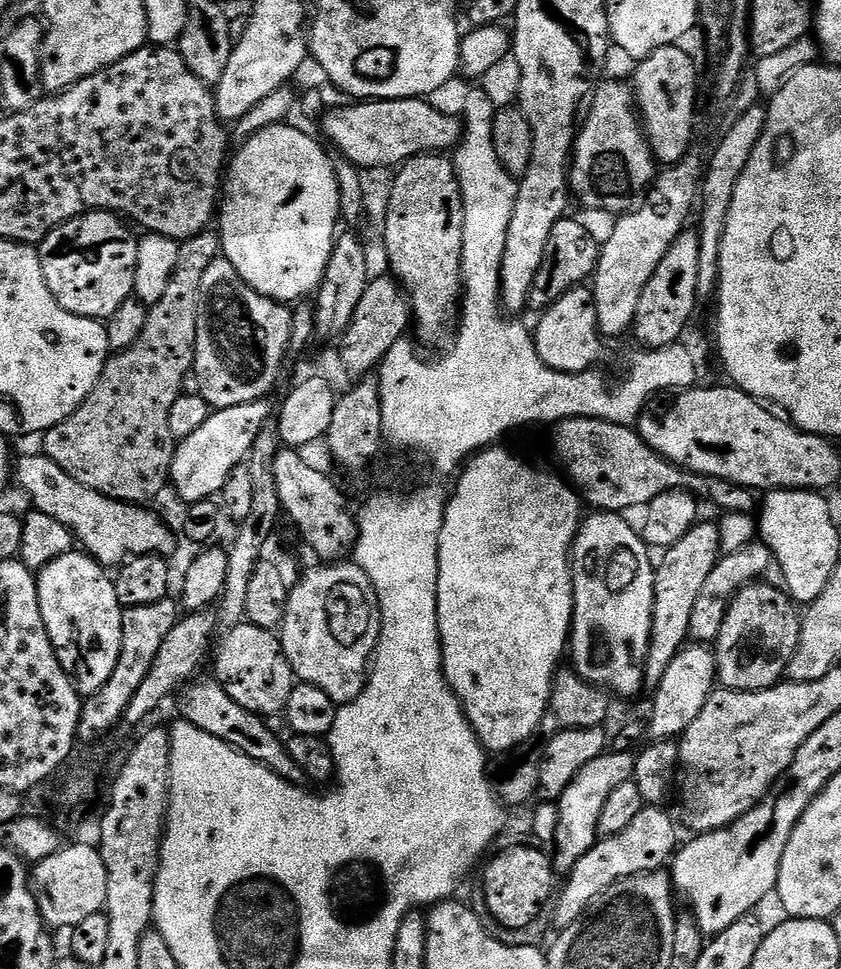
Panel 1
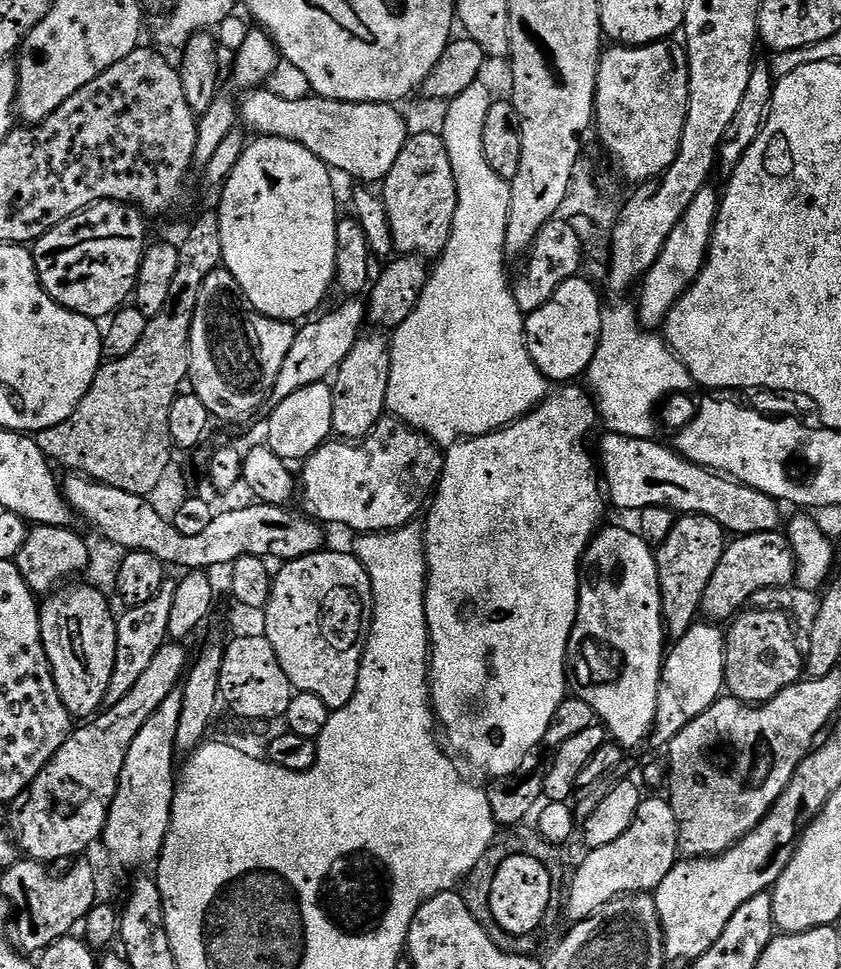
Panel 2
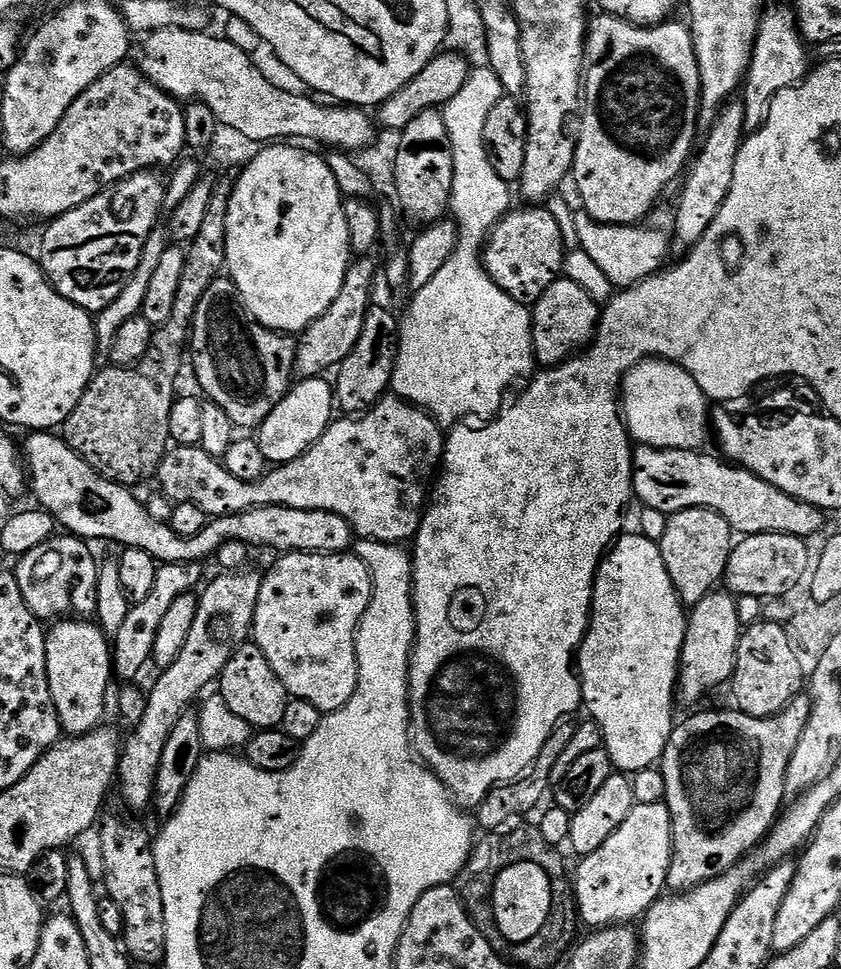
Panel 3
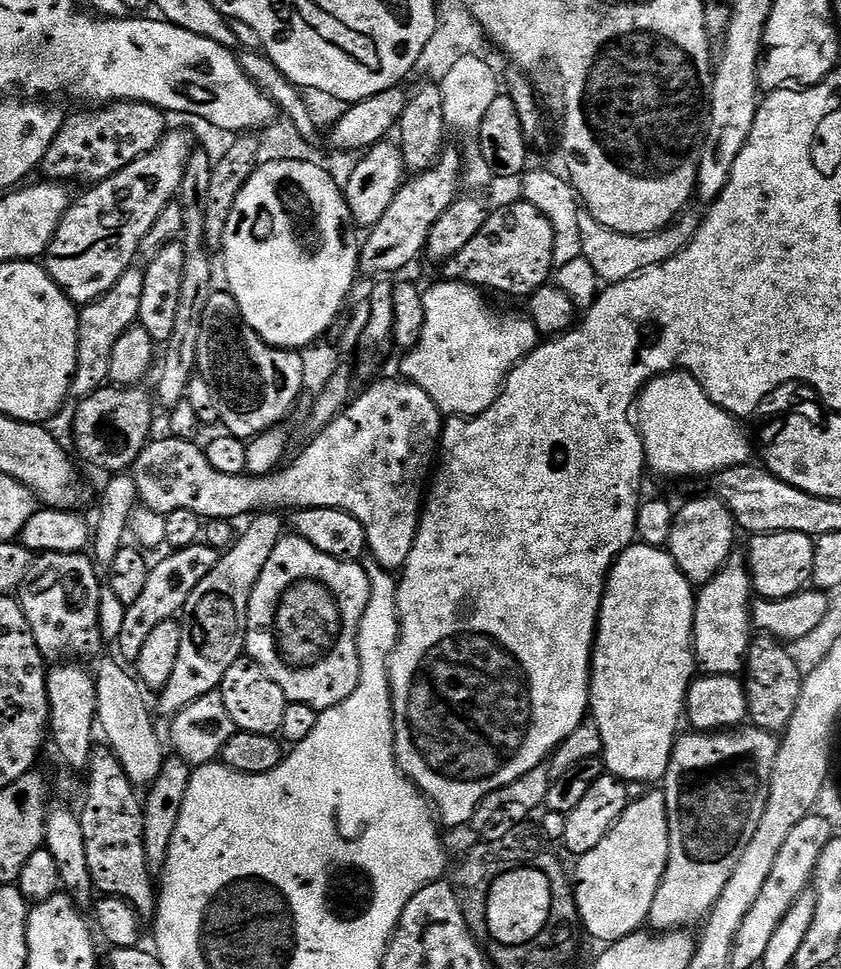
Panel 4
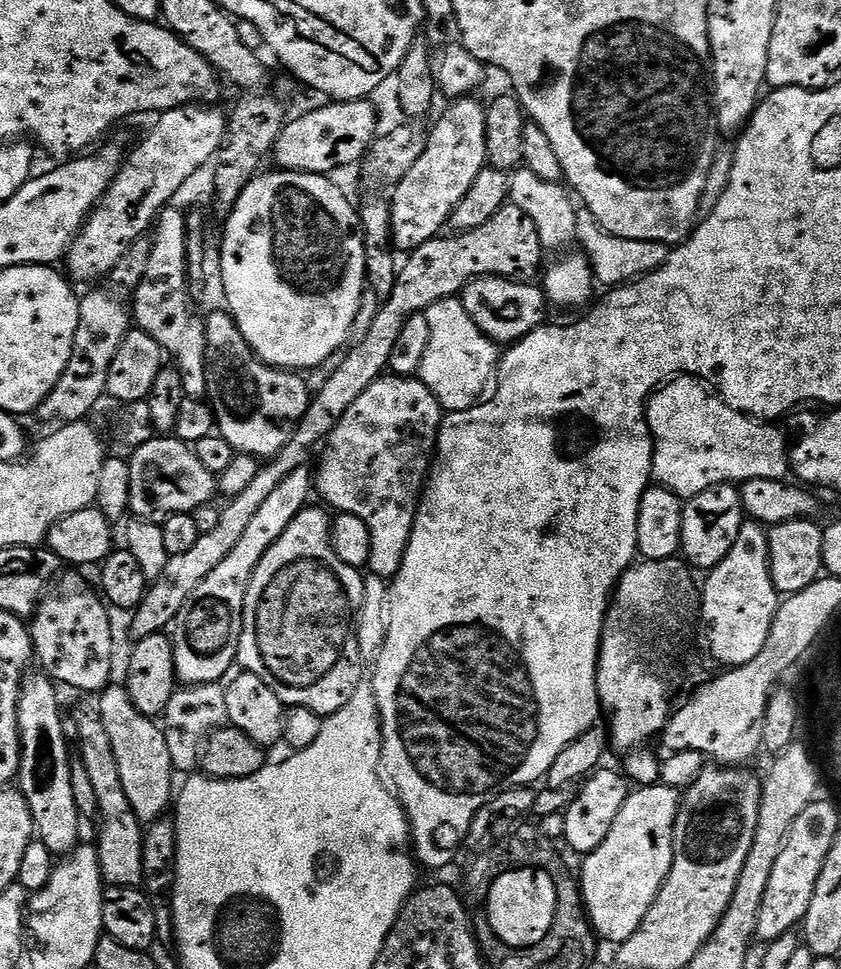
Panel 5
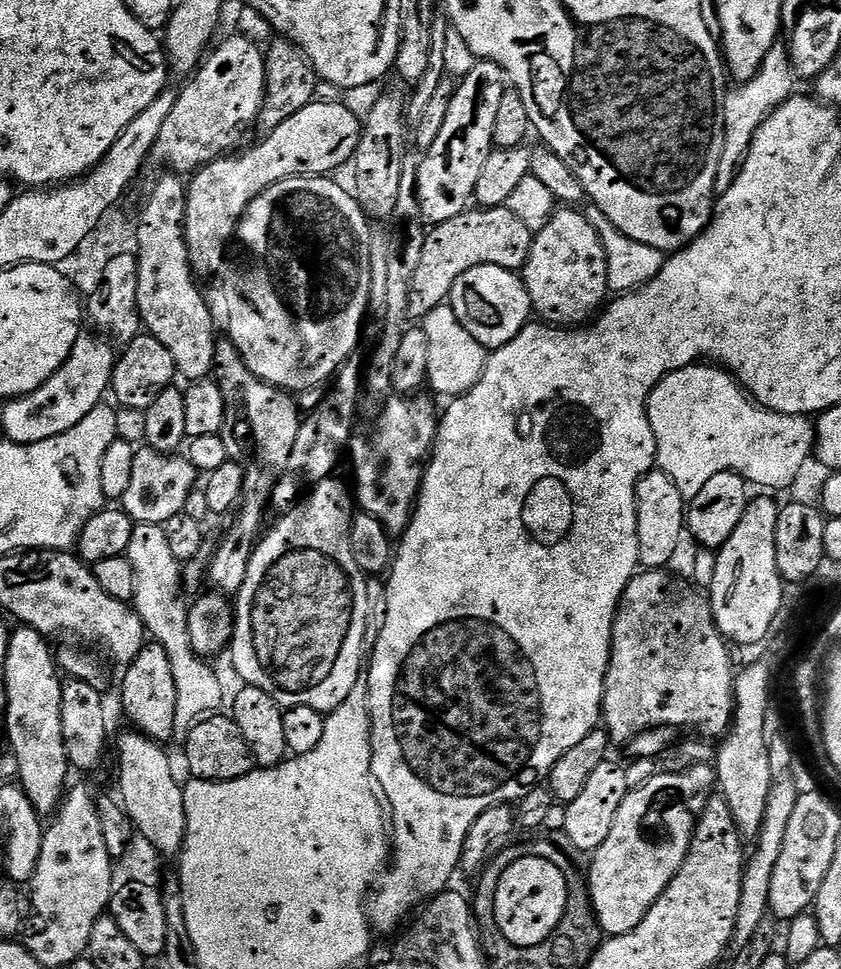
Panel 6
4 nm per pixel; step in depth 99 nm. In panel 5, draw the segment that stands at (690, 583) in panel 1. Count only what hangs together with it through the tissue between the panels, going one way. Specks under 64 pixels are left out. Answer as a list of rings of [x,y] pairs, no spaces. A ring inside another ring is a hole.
[[[719,484],[710,486],[710,490],[702,490],[694,498],[684,504],[682,514],[682,556],[693,569],[711,570],[730,554],[730,546],[738,539],[738,530],[746,523],[744,503],[740,497],[740,489],[736,484]]]

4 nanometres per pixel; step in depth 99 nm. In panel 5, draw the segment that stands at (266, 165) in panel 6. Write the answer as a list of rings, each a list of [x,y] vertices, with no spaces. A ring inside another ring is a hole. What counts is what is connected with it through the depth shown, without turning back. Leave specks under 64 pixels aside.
[[[371,99],[342,100],[339,102],[328,102],[325,108],[316,108],[297,120],[289,119],[280,136],[276,140],[274,149],[275,167],[285,172],[318,172],[321,174],[332,174],[335,168],[348,168],[351,164],[359,165],[364,155],[372,147],[373,140],[378,135],[376,129],[376,108]]]

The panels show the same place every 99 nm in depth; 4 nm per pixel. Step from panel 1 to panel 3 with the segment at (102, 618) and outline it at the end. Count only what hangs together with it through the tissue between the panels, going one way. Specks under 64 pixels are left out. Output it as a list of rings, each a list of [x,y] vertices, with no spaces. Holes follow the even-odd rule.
[[[57,621],[46,632],[46,674],[50,682],[50,698],[54,698],[61,733],[68,738],[85,736],[101,727],[108,683],[114,680],[109,637],[91,621],[70,621]]]

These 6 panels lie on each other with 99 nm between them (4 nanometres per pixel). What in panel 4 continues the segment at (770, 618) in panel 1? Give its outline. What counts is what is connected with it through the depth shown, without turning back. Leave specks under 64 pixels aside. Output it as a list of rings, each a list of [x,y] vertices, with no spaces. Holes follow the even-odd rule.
[[[767,634],[757,635],[749,646],[746,675],[743,677],[751,723],[773,734],[783,733],[790,718],[794,718],[794,710],[804,685],[802,671],[796,665],[795,658],[784,648],[787,647],[781,641]]]

